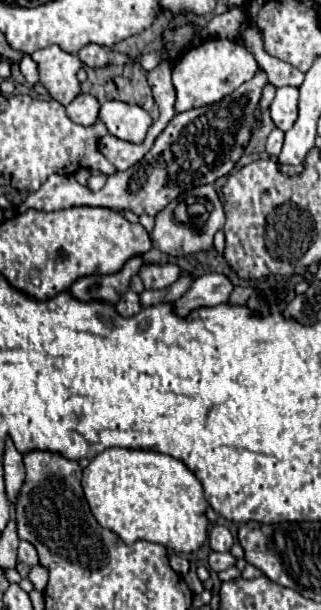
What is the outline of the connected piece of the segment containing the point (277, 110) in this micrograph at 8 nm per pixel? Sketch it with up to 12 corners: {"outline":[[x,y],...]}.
{"outline":[[277,88],[269,106],[275,126],[287,132],[297,120],[297,88]]}

